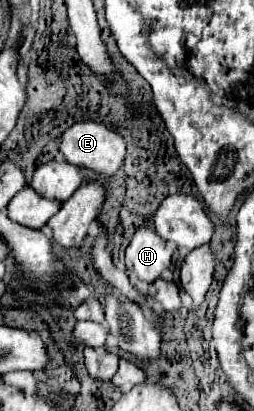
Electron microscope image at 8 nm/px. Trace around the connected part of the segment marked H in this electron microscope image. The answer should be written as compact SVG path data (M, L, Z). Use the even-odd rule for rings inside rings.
M139 227L125 249L125 263L133 277L153 283L171 265L173 247L161 239L153 227Z

